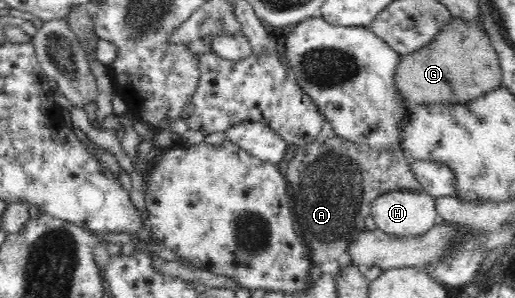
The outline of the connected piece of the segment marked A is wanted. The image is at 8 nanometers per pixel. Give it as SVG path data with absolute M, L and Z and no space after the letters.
M323 117L323 128L317 140L303 148L296 147L291 154L291 162L287 162L287 195L290 198L291 213L297 229L303 230L303 242L311 249L311 264L323 266L332 260L344 260L347 256L348 244L365 230L365 218L370 215L375 198L393 192L424 192L413 173L411 164L405 159L405 153L399 148L395 150L377 150L366 144L355 144L339 138L332 129L332 124Z

